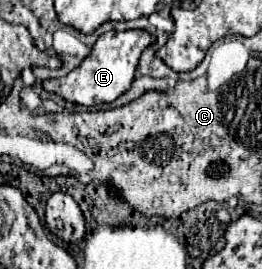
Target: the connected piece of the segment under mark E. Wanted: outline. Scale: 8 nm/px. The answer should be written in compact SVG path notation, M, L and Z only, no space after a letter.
M108 31L98 37L94 47L90 49L90 55L76 67L72 69L66 77L58 79L48 79L42 83L44 91L56 93L66 101L78 103L78 105L102 105L114 101L118 95L130 89L130 83L134 79L134 71L138 67L138 59L142 51L154 43L154 37L148 31Z

